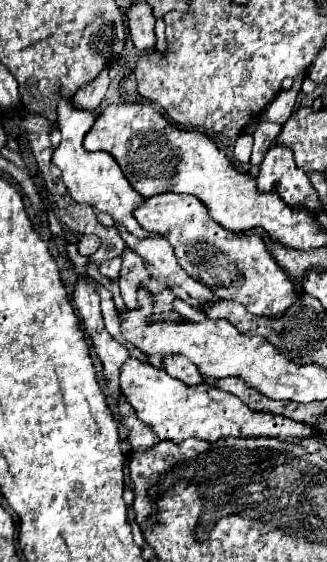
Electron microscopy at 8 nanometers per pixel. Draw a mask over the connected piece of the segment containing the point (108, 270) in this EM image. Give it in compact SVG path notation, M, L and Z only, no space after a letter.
M121 257L111 259L111 261L107 261L107 263L103 263L103 265L99 267L101 275L105 275L105 277L109 277L109 279L113 279L113 281L117 281L119 269L121 269Z

